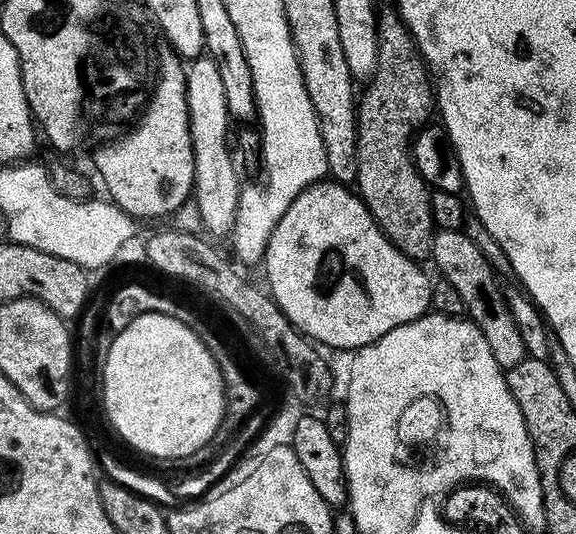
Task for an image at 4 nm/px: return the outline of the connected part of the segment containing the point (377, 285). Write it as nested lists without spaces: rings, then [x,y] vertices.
[[[321,180],[312,186],[308,186],[299,196],[290,204],[290,208],[286,208],[286,212],[282,216],[282,220],[278,220],[278,224],[274,228],[274,232],[268,241],[268,247],[264,253],[262,263],[262,271],[268,277],[267,289],[270,291],[270,297],[278,304],[278,308],[283,314],[290,319],[292,325],[304,335],[305,338],[313,343],[319,344],[321,347],[333,346],[336,350],[348,350],[347,352],[355,352],[361,346],[368,346],[372,342],[377,342],[382,336],[386,336],[386,332],[390,332],[394,328],[398,328],[402,324],[410,324],[414,320],[418,320],[421,316],[429,313],[432,305],[432,285],[433,279],[428,279],[424,275],[424,270],[419,261],[415,258],[407,258],[403,252],[399,250],[394,243],[388,239],[382,227],[376,223],[376,218],[368,210],[368,205],[359,193],[352,194],[347,185],[341,184],[335,180]]]

